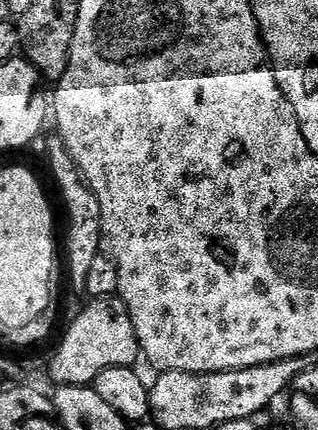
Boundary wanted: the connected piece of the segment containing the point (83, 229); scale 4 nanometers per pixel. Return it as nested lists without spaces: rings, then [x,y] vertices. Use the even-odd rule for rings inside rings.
[[[52,138],[48,144],[48,168],[52,171],[52,180],[60,191],[60,200],[64,203],[64,212],[68,215],[68,233],[63,233],[62,248],[68,251],[68,276],[77,290],[86,286],[86,273],[94,258],[101,255],[102,237],[100,235],[100,207],[94,190],[84,181],[84,176],[78,170],[74,158],[70,158],[70,150],[59,138]]]

